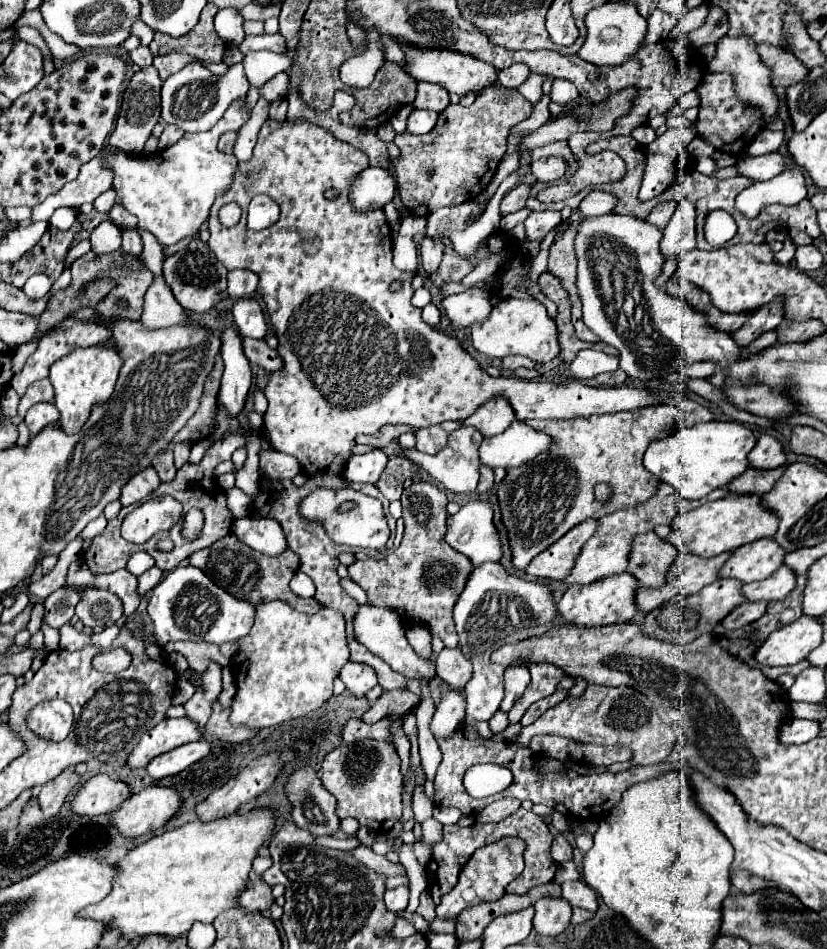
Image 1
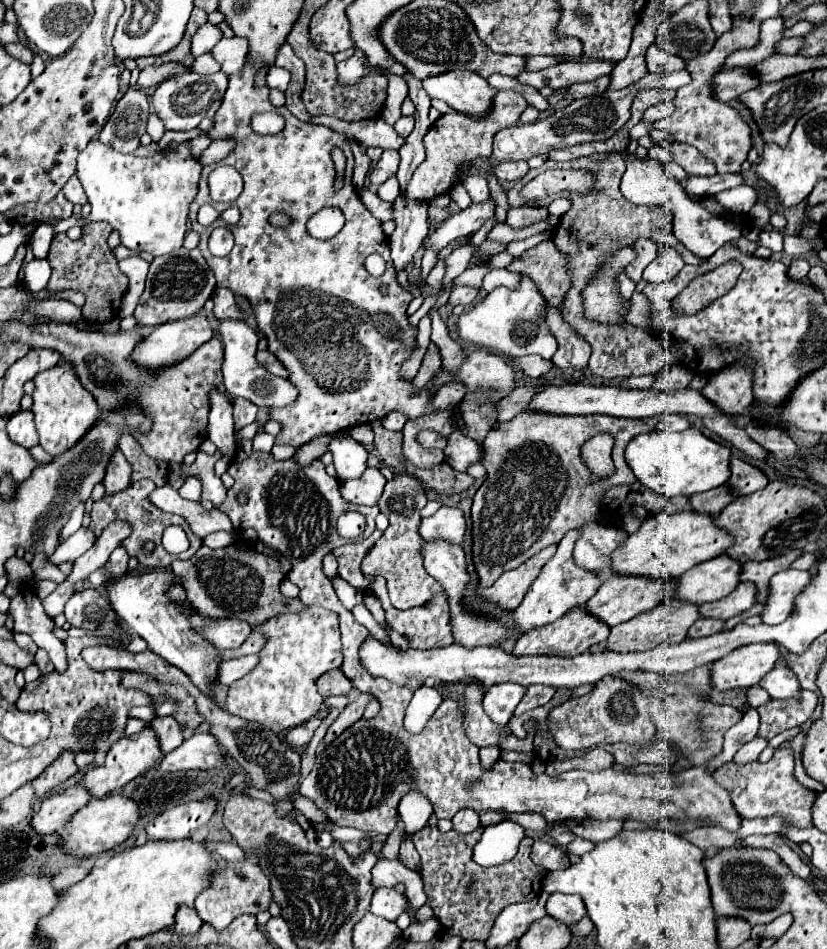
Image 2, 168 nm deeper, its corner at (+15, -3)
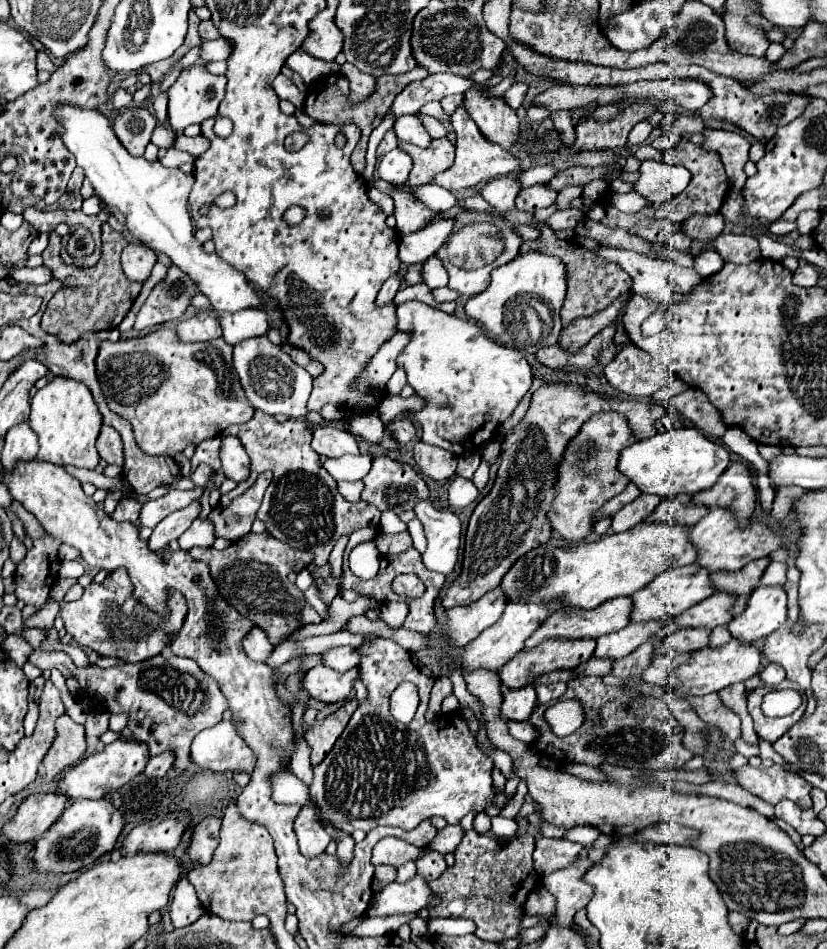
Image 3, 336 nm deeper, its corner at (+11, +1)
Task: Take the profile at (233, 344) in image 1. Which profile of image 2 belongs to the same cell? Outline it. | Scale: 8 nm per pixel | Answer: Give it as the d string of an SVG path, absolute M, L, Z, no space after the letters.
M212 389L210 393L210 417L208 417L208 439L212 443L216 443L216 447L222 449L222 457L216 461L214 473L216 477L220 477L222 473L226 473L230 459L236 451L234 445L234 419L232 419L232 411L234 405L228 397L228 393L220 391L220 389Z

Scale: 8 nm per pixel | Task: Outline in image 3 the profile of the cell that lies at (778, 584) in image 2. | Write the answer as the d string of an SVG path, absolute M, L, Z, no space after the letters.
M758 587L752 591L748 599L748 607L740 617L732 617L726 627L730 635L740 643L756 643L758 639L768 637L772 631L776 631L786 621L786 593L782 587Z

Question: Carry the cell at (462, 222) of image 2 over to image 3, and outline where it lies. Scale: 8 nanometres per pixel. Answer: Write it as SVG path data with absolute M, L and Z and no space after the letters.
M440 219L418 233L400 237L398 259L406 265L424 263L428 257L432 257L440 249L440 245L452 233L452 225L454 225L452 219Z

